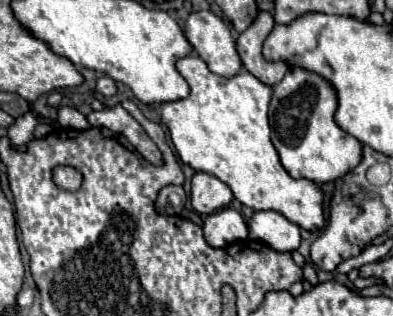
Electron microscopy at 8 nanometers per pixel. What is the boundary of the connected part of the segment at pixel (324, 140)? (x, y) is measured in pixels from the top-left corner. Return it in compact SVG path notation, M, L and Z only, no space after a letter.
M291 67L273 87L273 99L269 105L271 137L283 167L293 179L311 179L323 185L343 177L361 163L363 145L335 123L335 111L337 93L333 85L303 67Z

